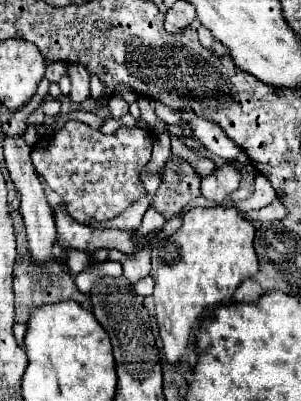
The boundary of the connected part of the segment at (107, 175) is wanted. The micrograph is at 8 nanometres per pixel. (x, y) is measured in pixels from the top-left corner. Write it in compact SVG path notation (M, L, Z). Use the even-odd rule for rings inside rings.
M67 120L65 126L51 138L41 138L31 152L37 174L41 174L47 186L65 200L71 218L85 226L89 226L91 220L103 222L119 216L127 206L145 194L139 172L149 158L149 130L123 126L107 136L77 120Z

